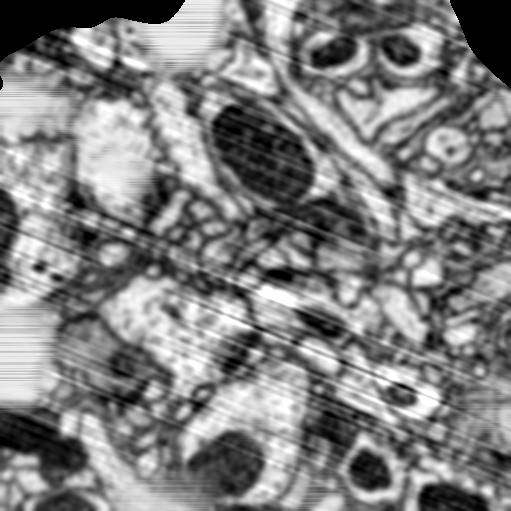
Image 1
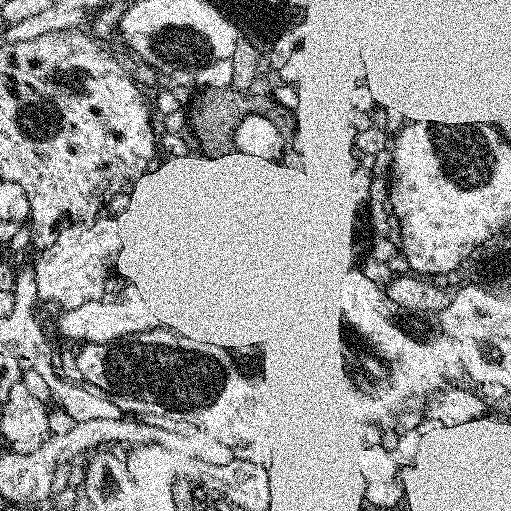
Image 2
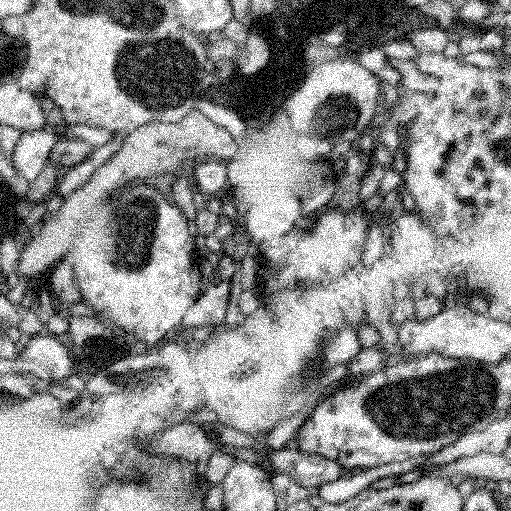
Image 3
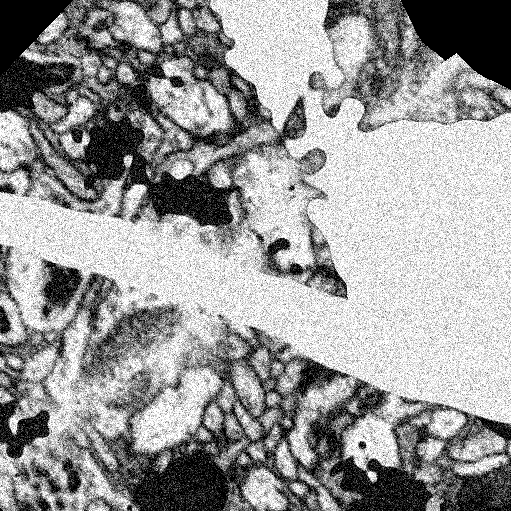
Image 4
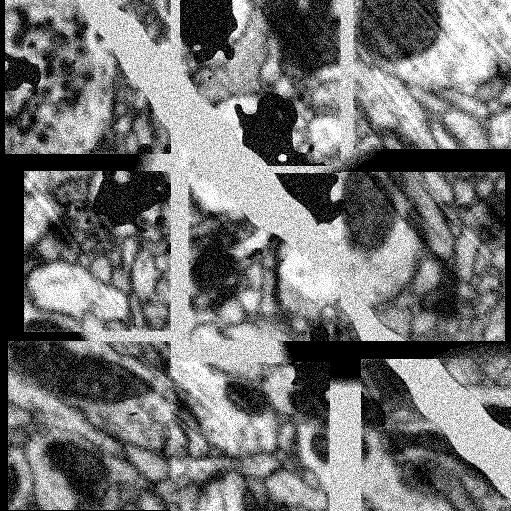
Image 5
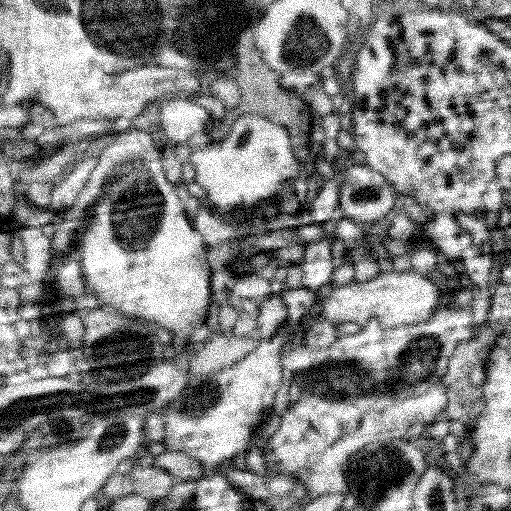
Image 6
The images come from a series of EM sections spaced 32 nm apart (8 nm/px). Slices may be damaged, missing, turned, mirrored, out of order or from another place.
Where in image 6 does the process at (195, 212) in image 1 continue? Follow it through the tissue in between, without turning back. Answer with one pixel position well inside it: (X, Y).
(367, 268)

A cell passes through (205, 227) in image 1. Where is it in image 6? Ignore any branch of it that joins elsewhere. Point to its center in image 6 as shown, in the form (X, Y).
(344, 276)

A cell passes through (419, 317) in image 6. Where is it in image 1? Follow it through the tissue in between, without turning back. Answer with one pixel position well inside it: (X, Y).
(180, 131)

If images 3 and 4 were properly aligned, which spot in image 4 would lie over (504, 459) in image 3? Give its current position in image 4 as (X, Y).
(34, 381)

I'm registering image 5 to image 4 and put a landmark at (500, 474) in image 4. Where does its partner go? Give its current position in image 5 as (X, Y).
(334, 55)

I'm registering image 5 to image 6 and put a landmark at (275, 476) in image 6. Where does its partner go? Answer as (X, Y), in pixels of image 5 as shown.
(178, 457)

